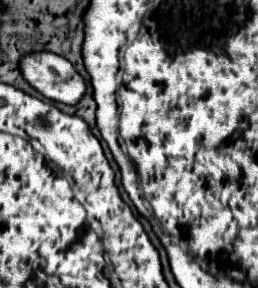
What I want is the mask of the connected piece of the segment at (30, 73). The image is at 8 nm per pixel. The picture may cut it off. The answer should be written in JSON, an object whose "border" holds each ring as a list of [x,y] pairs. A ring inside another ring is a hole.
{"border":[[[26,53],[24,57],[20,57],[20,73],[38,93],[52,101],[74,105],[86,91],[84,79],[76,73],[72,63],[66,57],[56,57],[56,53]]]}

